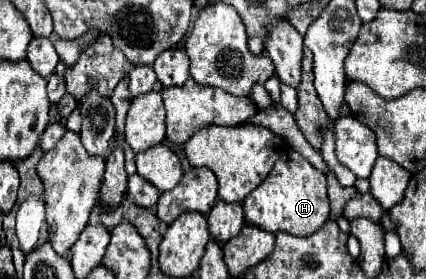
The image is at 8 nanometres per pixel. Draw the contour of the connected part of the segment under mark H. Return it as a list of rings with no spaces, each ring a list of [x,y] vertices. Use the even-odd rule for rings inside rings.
[[[290,148],[274,164],[264,184],[260,184],[260,188],[256,188],[256,192],[252,192],[248,200],[244,200],[242,208],[246,224],[258,226],[260,230],[272,234],[286,232],[292,236],[310,236],[318,228],[322,228],[330,218],[326,176],[316,170],[302,154]]]

